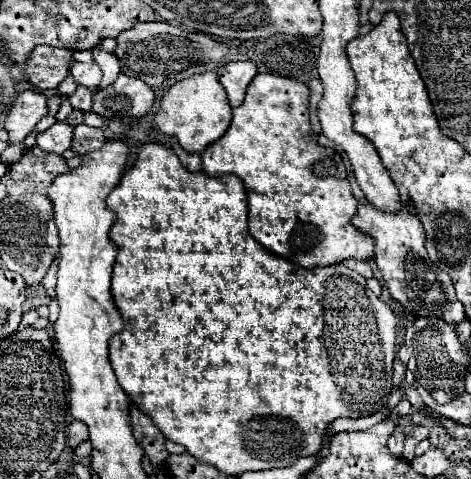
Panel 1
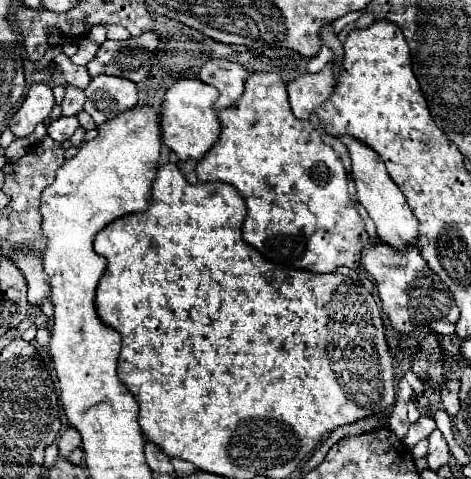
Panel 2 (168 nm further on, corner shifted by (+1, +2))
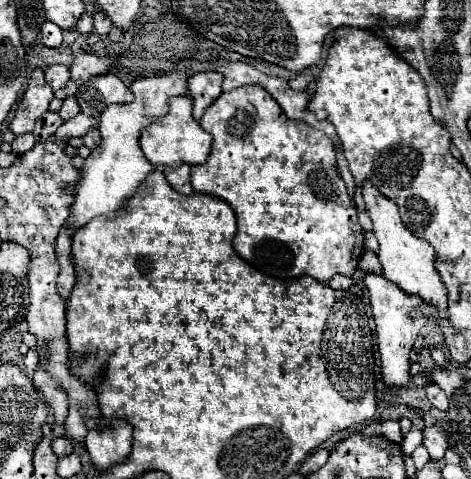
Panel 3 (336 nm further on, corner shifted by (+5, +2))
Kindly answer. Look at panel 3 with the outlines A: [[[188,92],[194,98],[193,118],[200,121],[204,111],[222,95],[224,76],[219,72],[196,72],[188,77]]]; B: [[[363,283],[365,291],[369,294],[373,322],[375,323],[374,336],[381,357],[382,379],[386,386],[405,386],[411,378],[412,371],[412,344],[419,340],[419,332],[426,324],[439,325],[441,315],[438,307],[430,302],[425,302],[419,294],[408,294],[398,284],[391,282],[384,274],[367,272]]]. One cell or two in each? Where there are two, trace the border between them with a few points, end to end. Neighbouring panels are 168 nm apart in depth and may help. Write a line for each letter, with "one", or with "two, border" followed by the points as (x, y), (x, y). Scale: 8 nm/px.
A: one
B: one

